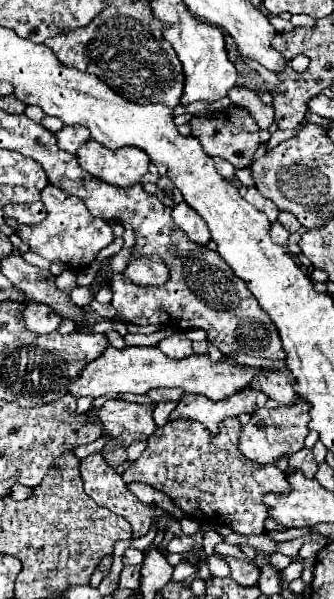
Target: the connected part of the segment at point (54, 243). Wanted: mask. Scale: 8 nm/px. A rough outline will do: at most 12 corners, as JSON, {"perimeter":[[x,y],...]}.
{"perimeter":[[54,185],[48,211],[16,231],[30,249],[86,267],[114,241],[110,223]]}

